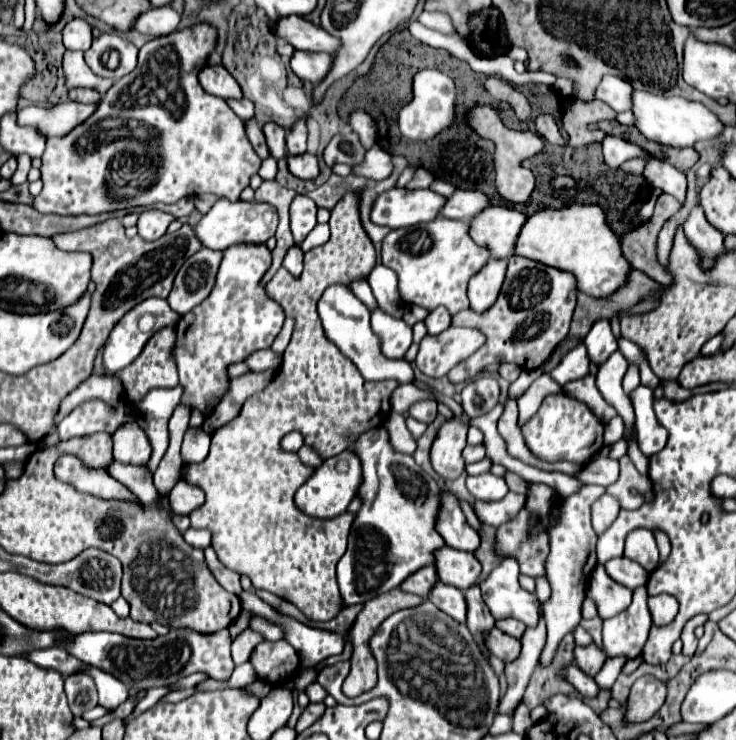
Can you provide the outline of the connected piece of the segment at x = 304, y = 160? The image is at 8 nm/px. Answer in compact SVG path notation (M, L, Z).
M312 153L288 157L286 163L288 163L288 171L298 179L316 179L320 173L318 171L318 159Z

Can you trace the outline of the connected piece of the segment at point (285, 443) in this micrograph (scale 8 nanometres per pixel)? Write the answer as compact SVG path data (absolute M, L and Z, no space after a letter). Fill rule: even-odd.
M290 431L290 433L286 433L284 439L280 441L280 447L282 447L284 451L292 451L292 453L296 453L302 445L304 445L304 439L302 439L302 435L300 435L298 431Z

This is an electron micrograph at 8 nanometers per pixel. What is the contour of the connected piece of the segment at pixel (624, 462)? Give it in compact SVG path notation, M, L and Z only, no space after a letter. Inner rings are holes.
M628 455L619 459L620 472L618 481L606 487L606 493L616 497L622 509L638 509L644 503L644 493L652 489L650 479L640 475Z

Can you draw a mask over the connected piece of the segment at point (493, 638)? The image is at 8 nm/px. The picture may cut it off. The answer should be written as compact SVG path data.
M490 629L488 633L484 633L484 645L486 645L488 653L496 655L504 663L514 661L516 653L520 653L520 641L514 637L508 637L500 629Z

